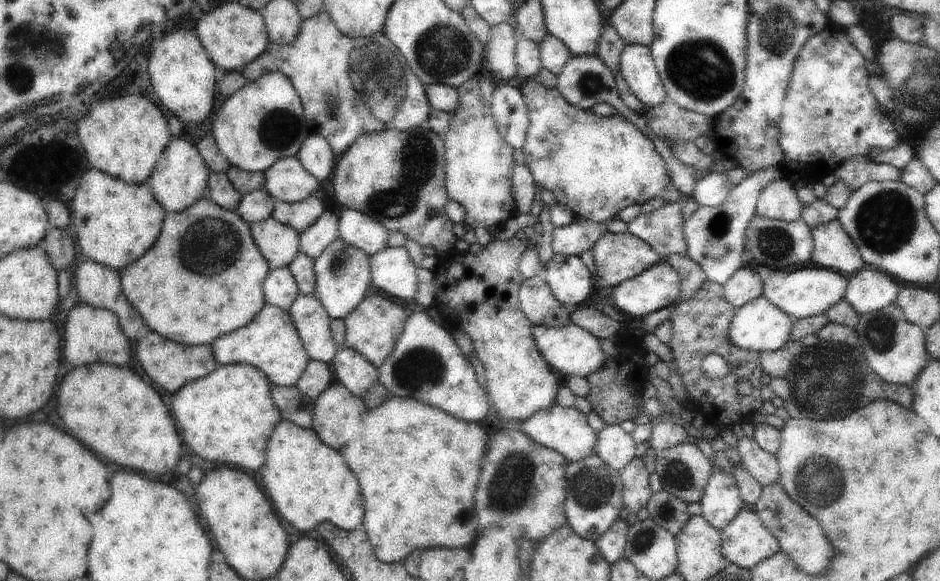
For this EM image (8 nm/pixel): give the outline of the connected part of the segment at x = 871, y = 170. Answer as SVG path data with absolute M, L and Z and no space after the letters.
M864 155L847 158L832 172L836 178L843 180L853 192L870 181L898 181L900 178L900 170L893 165L870 161Z

